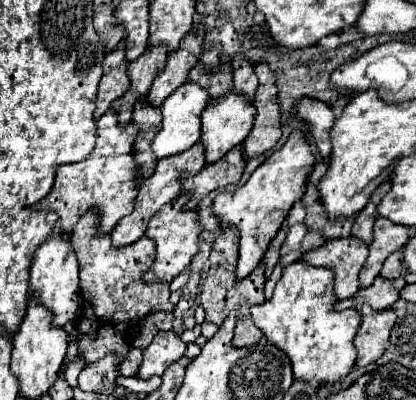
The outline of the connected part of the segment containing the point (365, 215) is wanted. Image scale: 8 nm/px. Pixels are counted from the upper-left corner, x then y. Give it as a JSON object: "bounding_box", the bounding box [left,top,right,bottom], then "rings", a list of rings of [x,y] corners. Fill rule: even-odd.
{"bounding_box":[352,181,390,243],"rings":[[[390,181],[382,183],[376,189],[376,193],[372,195],[370,203],[356,215],[356,221],[354,221],[354,227],[352,227],[352,235],[360,237],[364,243],[372,241],[372,227],[374,227],[374,221],[376,221],[376,207],[382,201],[382,197],[386,195],[386,191],[390,191]]]}

